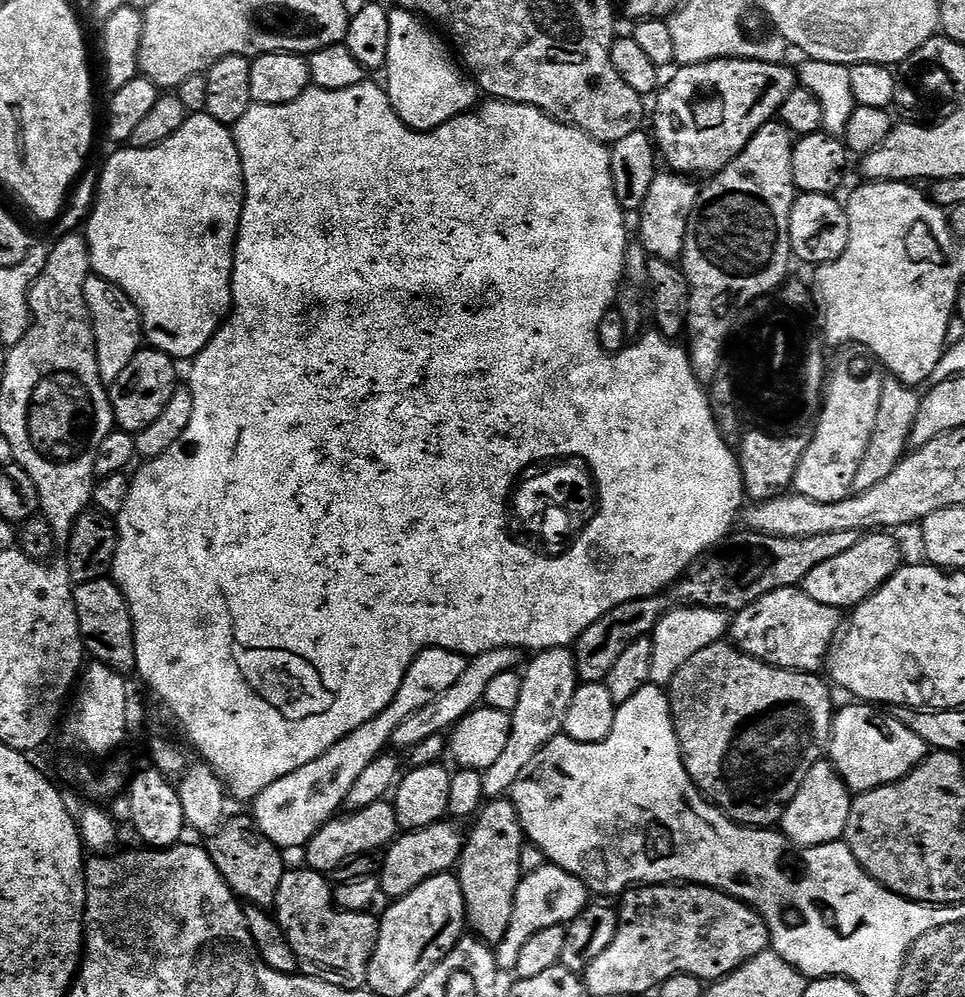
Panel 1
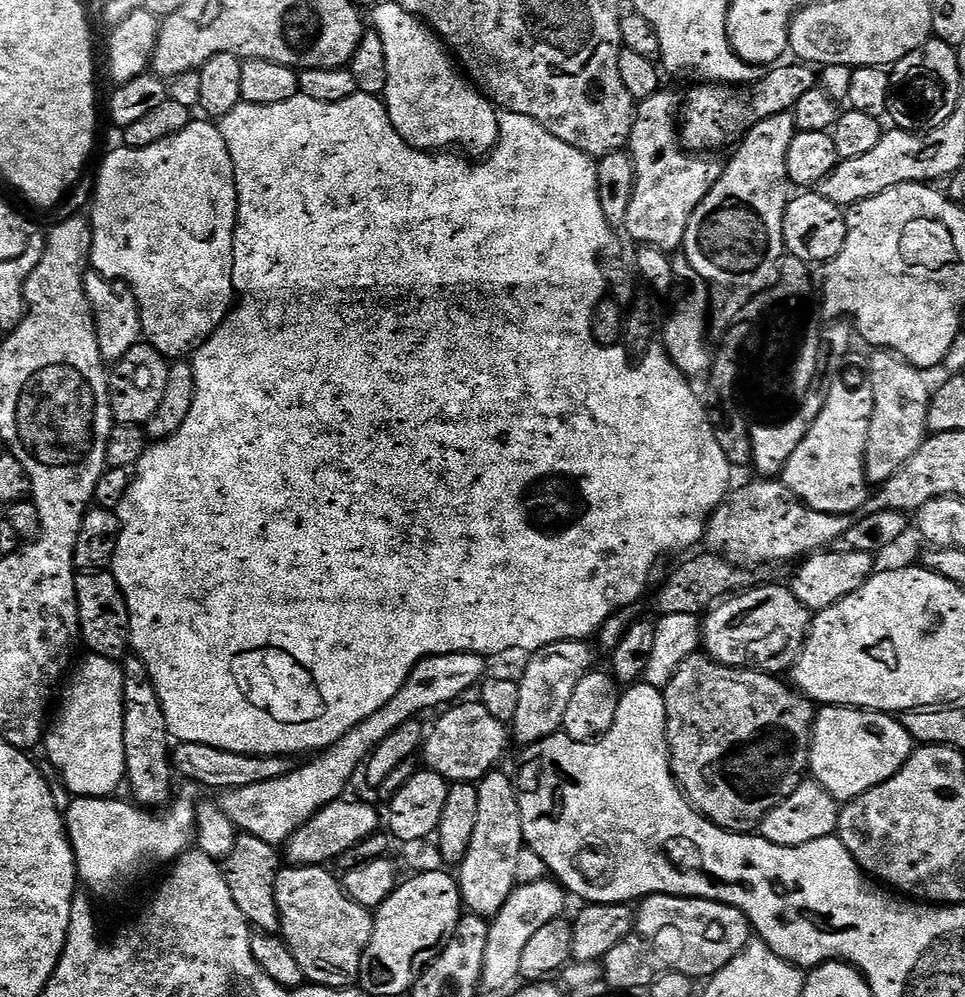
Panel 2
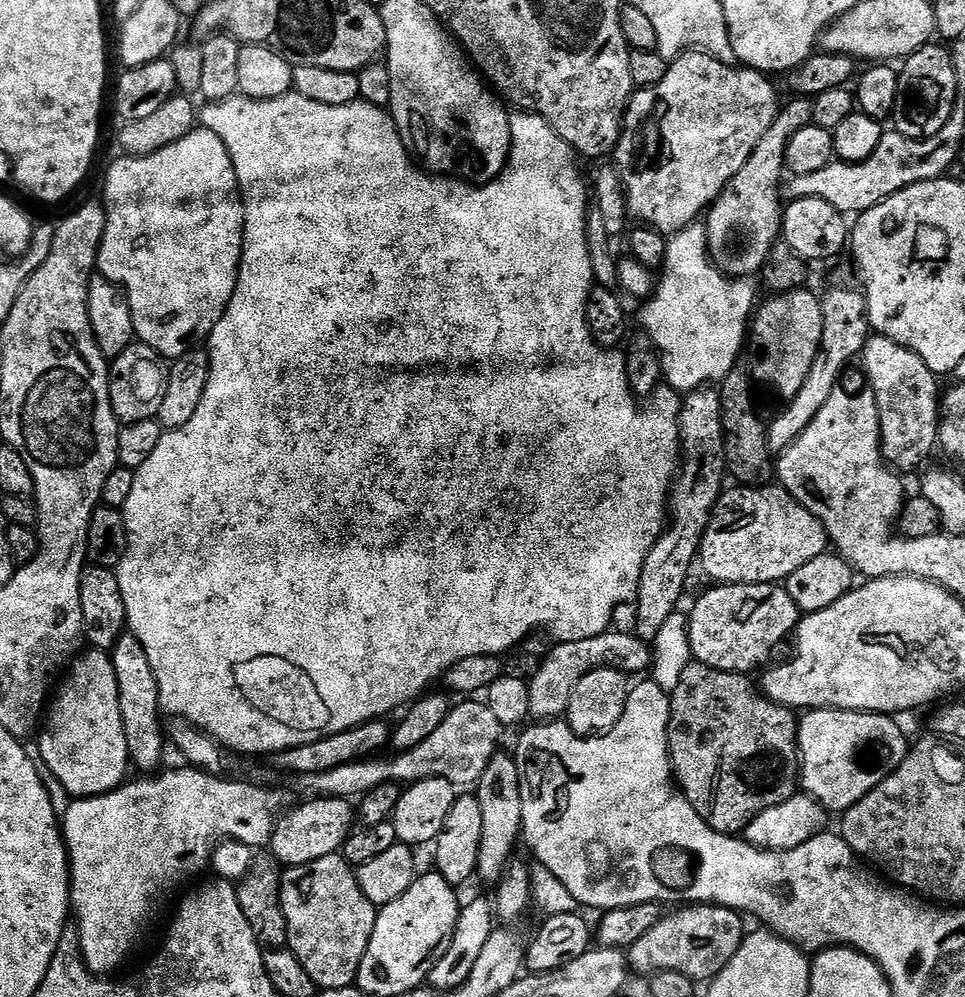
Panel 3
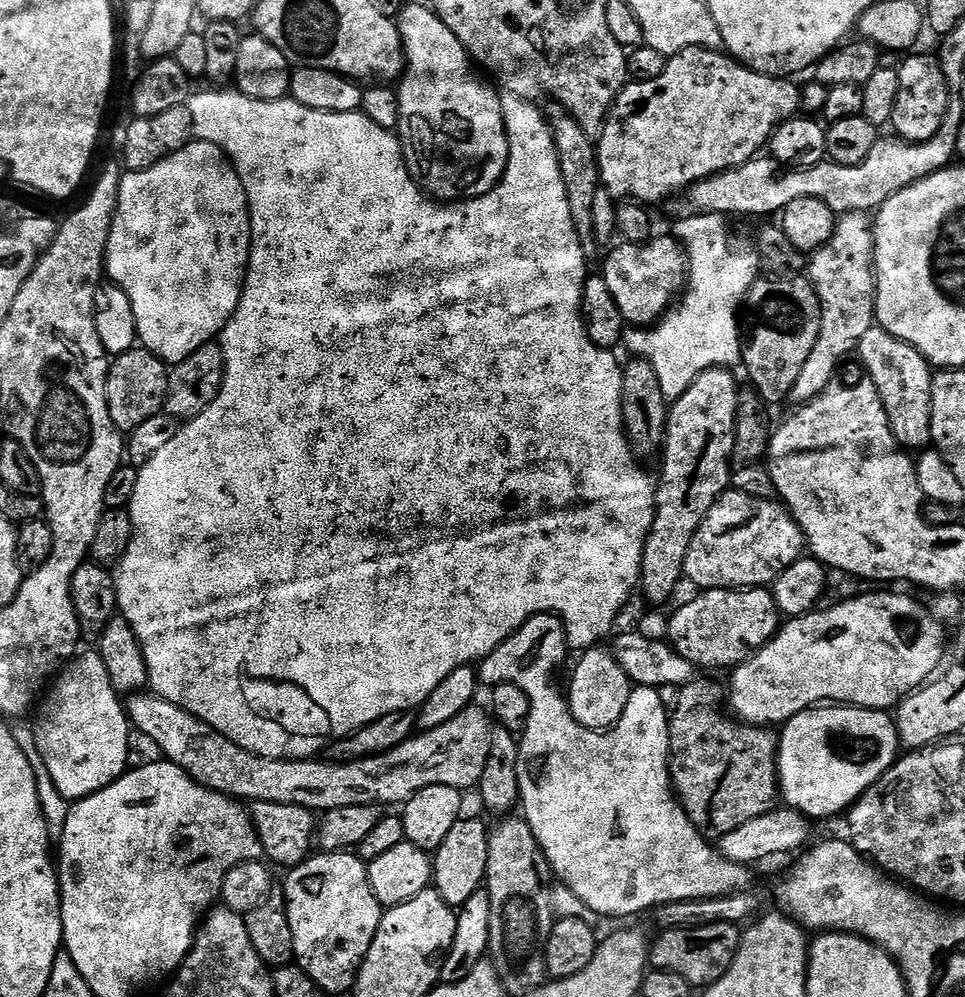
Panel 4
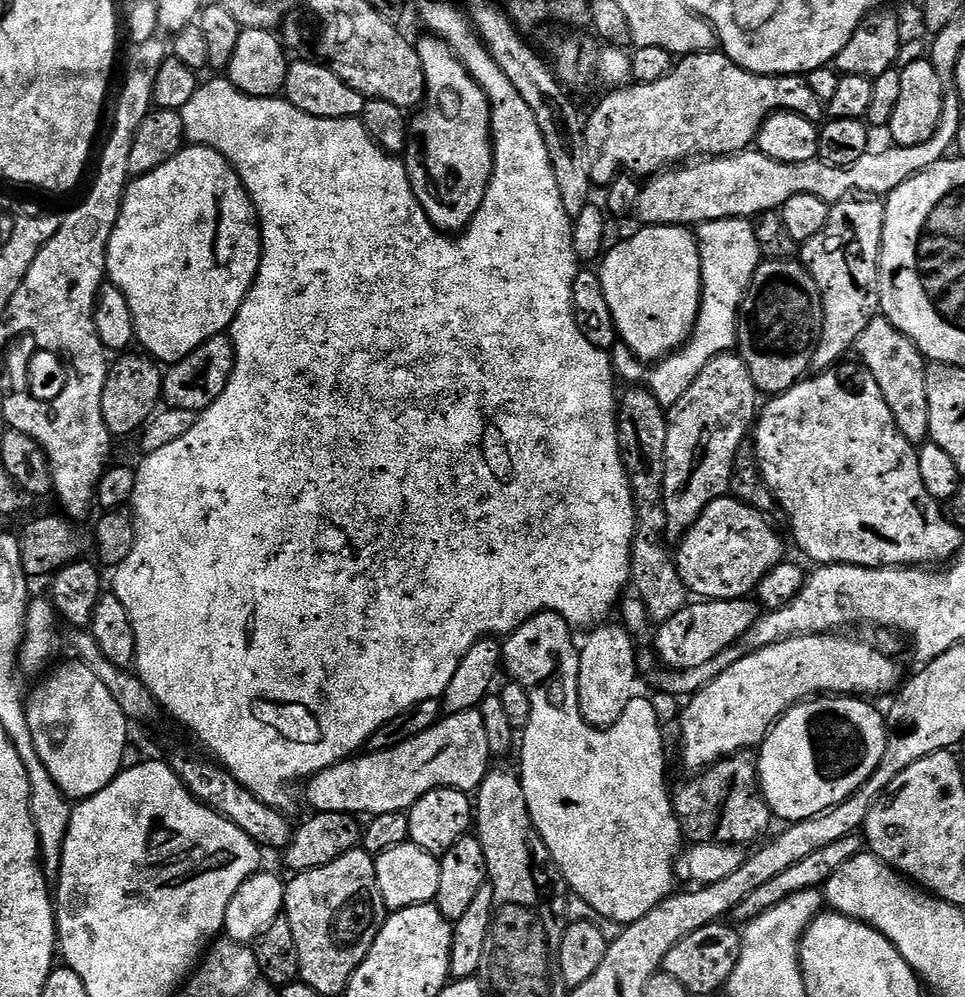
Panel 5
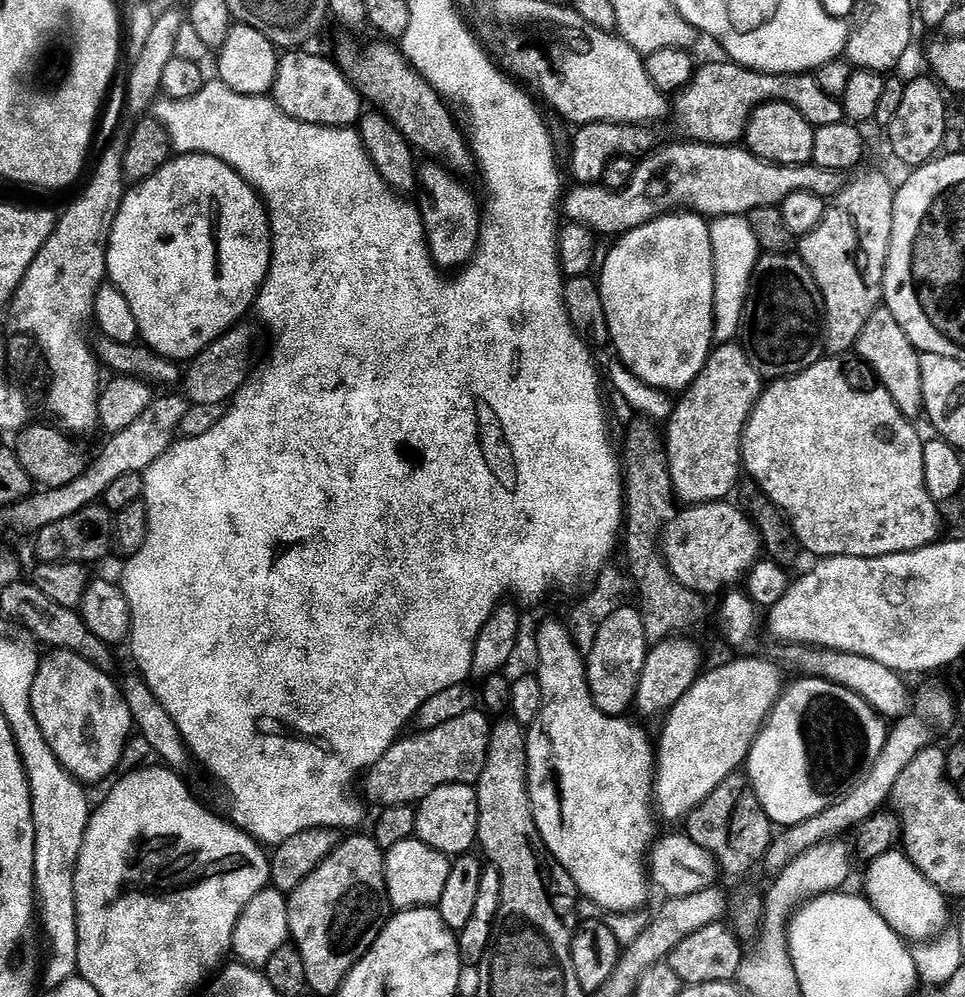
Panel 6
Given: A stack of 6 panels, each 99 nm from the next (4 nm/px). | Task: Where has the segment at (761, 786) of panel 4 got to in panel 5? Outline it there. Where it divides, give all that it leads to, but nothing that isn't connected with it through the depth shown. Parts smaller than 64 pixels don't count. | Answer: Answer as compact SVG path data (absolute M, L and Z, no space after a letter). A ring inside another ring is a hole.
M748 754L727 756L712 767L693 775L685 784L675 785L672 809L680 823L681 833L692 844L714 842L737 846L755 845L760 835L774 824L770 806L760 791L758 764Z

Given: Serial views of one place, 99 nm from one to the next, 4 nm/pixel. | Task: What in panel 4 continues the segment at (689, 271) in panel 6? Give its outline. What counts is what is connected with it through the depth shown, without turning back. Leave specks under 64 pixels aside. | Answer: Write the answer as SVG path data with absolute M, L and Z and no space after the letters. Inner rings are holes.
M657 235L646 244L621 243L621 248L613 247L602 268L606 286L618 302L625 321L632 326L651 326L677 303L688 283L688 256L680 241L671 235Z

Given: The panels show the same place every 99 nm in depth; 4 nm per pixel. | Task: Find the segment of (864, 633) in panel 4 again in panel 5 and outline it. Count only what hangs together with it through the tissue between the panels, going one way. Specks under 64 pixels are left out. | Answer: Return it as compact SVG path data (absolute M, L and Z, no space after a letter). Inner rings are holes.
M848 634L792 636L789 640L779 640L777 644L751 652L746 658L742 658L742 662L734 662L734 666L730 666L726 674L718 674L718 678L714 678L710 686L691 697L687 701L688 709L680 716L680 760L689 768L689 773L699 774L727 756L734 756L763 744L772 725L801 700L816 698L821 694L876 698L872 696L880 696L888 691L891 693L902 680L895 662L890 657L883 656L878 649L871 648L866 641L844 635Z

